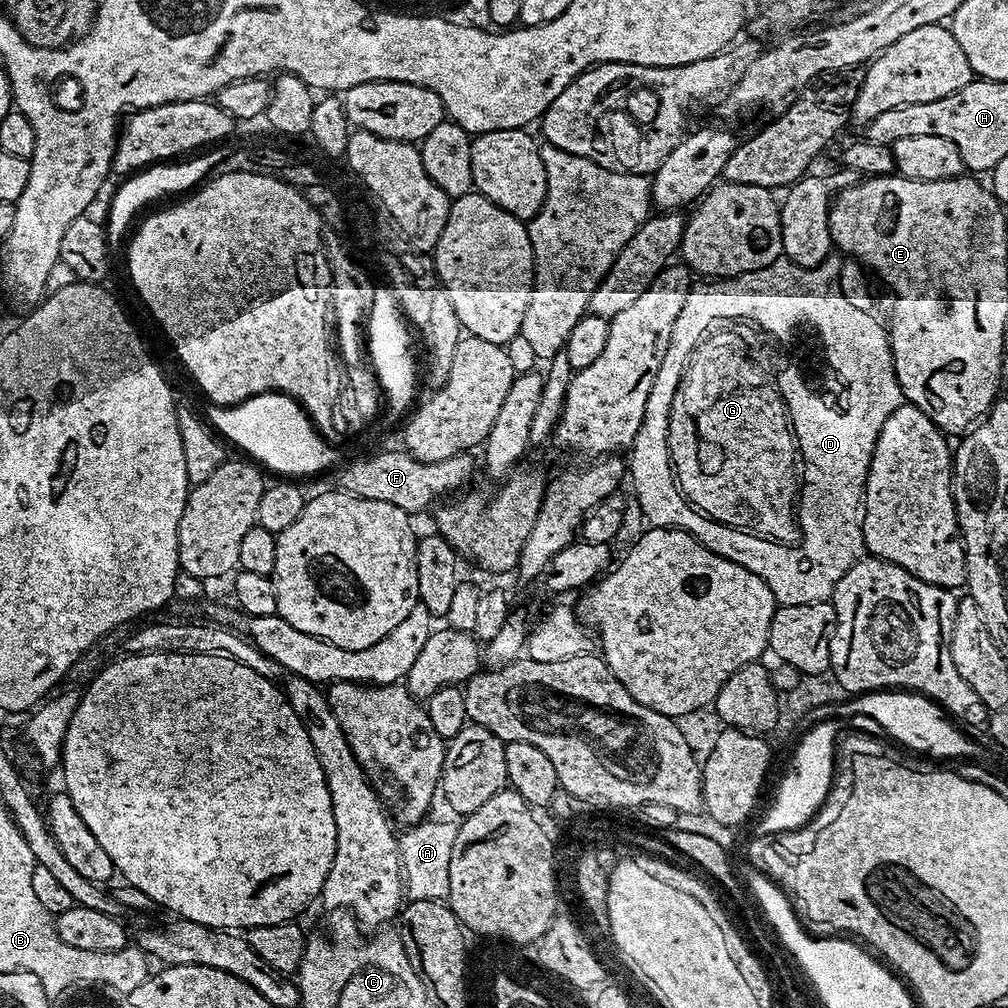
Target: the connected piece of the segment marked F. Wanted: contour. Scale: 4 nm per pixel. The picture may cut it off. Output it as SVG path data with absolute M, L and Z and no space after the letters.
M406 450L398 453L377 451L373 455L366 457L365 460L356 460L353 464L346 465L340 472L339 487L358 498L390 502L398 506L398 510L409 514L424 512L428 507L431 509L437 501L444 498L439 496L444 496L447 492L459 493L461 491L459 488L472 476L473 457L468 454L429 464L416 460Z

